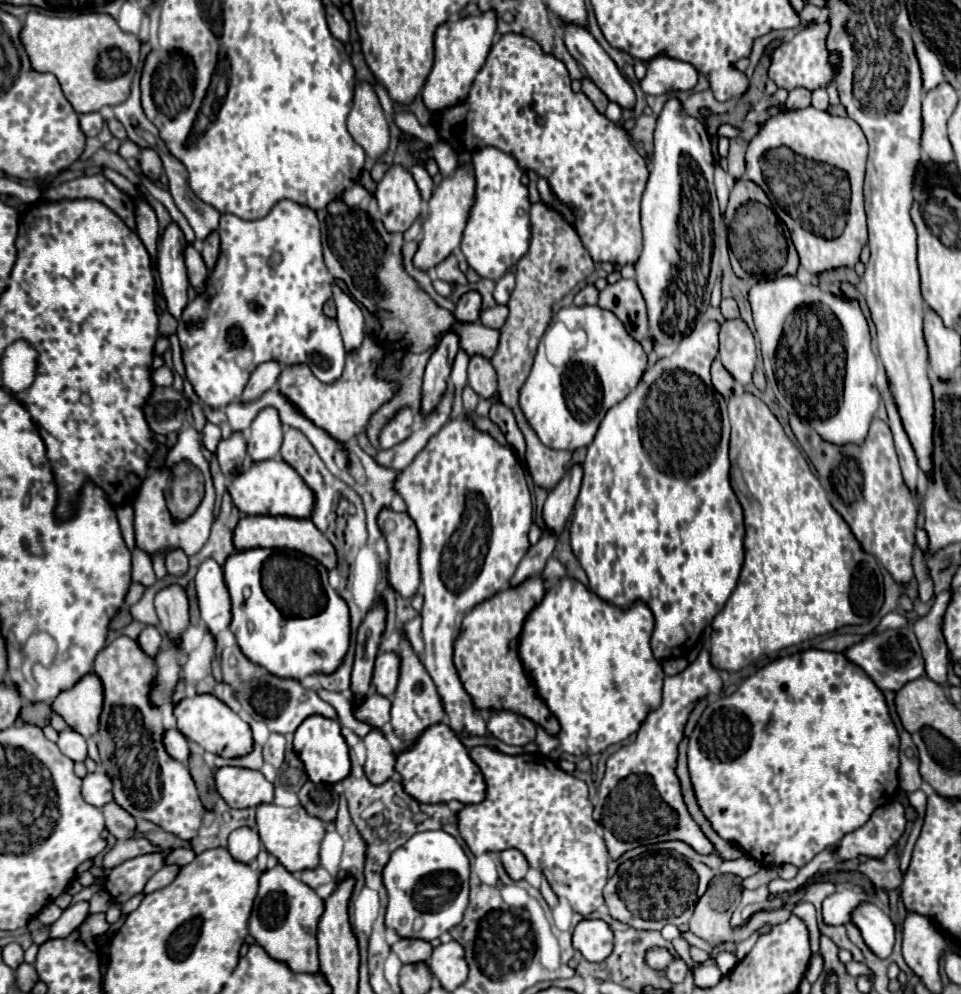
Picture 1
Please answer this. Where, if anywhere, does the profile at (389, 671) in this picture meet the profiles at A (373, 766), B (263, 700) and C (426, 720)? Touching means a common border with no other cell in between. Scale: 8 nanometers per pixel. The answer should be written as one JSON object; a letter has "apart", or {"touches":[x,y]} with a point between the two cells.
{"A":"apart","B":"apart","C":{"touches":[398,673]}}

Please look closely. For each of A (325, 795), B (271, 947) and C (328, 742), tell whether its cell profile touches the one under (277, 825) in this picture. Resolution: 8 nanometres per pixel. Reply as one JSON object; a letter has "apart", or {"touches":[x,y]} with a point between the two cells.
{"A":{"touches":[312,815]},"B":{"touches":[286,869]},"C":"apart"}

